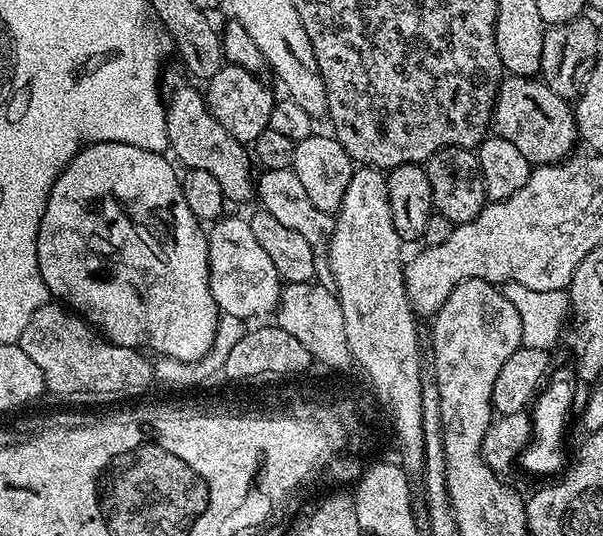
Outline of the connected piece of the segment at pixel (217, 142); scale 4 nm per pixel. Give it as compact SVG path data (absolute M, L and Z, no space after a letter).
M178 86L174 90L174 95L168 98L166 102L166 131L170 141L168 150L179 163L183 162L183 167L200 172L209 172L209 174L220 183L220 192L224 192L227 203L246 202L249 198L253 199L256 194L256 178L252 173L250 175L250 166L252 167L252 158L249 153L244 151L243 143L238 142L220 124L206 108L205 97L198 94L190 86Z

